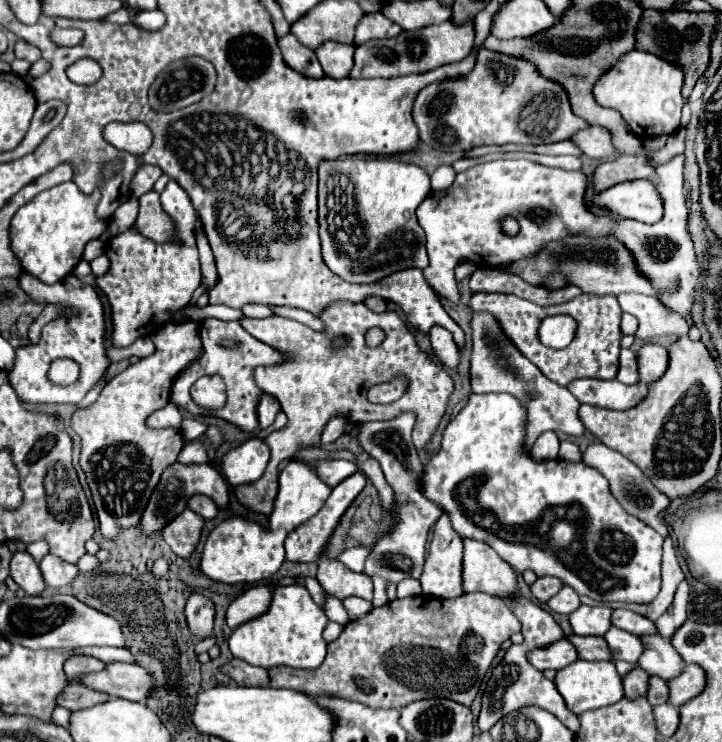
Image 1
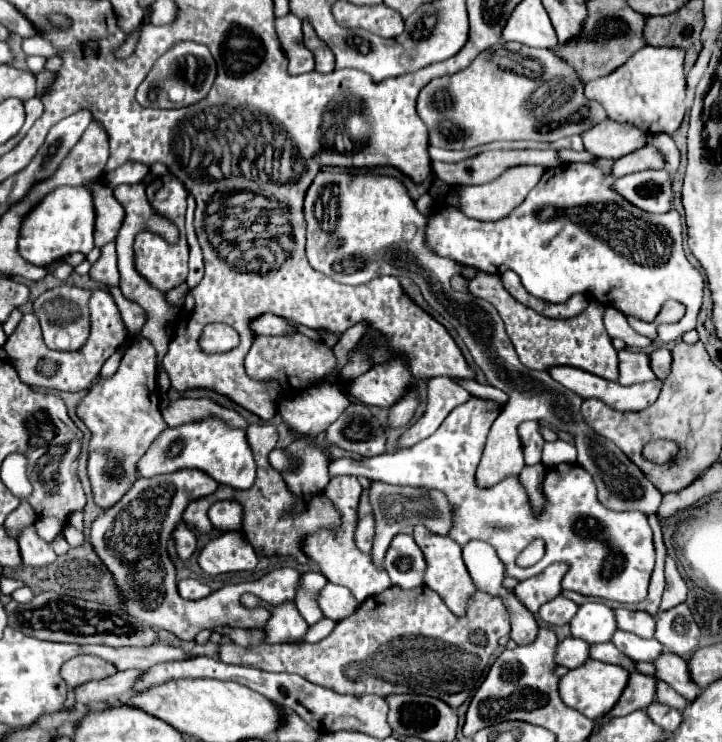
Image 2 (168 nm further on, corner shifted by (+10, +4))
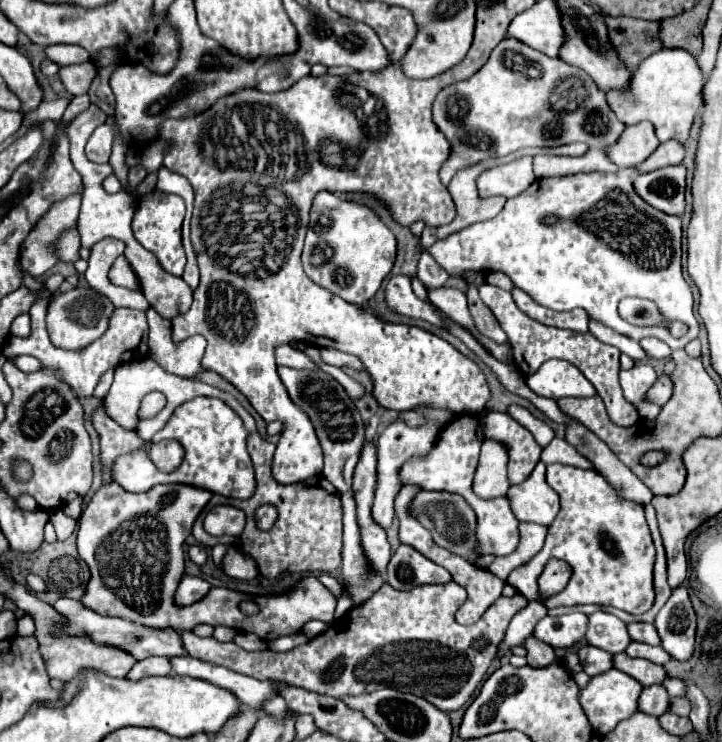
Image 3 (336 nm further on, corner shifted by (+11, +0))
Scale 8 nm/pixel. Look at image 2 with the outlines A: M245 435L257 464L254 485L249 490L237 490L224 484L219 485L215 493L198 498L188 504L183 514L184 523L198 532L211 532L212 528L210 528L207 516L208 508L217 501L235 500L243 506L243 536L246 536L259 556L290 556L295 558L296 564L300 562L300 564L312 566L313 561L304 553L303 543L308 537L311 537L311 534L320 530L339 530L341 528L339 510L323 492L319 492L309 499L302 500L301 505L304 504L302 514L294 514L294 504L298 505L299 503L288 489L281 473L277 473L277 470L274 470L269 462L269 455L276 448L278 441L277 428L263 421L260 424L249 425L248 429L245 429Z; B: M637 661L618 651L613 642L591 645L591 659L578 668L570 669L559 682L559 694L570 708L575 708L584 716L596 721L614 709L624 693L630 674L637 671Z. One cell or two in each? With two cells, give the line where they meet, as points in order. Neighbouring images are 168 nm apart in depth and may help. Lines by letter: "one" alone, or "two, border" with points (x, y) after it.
A: one
B: two, border (591, 659), (621, 665), (631, 672)

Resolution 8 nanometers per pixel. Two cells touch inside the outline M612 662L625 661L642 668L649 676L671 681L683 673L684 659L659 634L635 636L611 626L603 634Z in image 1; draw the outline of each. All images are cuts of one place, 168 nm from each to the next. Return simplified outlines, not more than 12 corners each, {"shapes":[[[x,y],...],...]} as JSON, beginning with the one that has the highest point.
{"shapes":[[[611,626],[603,638],[612,662],[637,665],[639,636]],[[643,634],[637,667],[671,681],[684,659],[659,634]]]}

